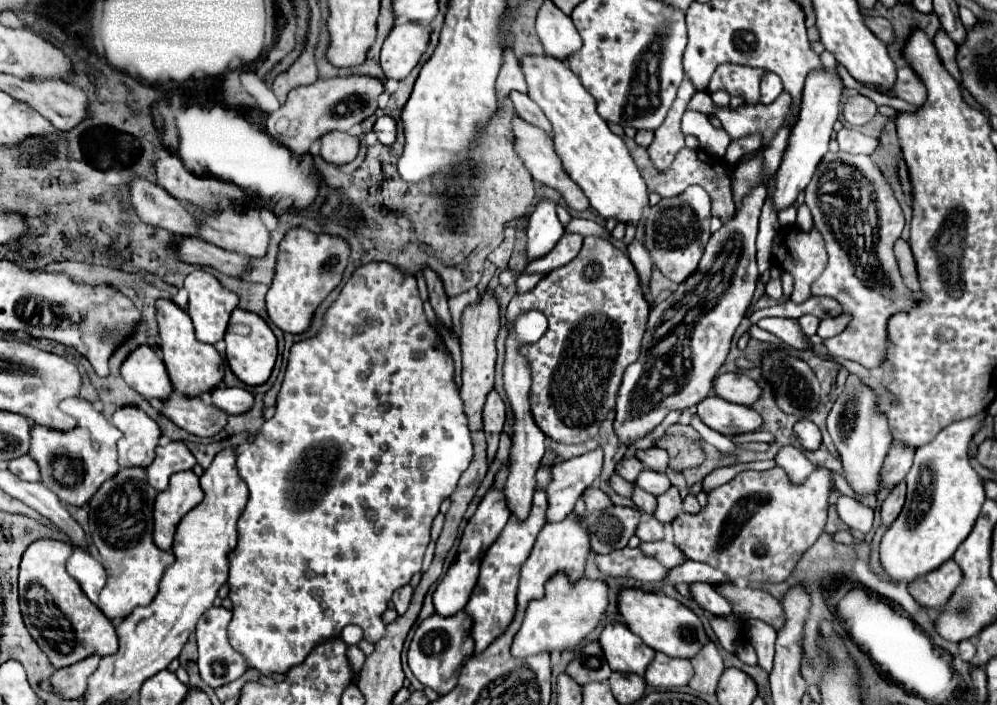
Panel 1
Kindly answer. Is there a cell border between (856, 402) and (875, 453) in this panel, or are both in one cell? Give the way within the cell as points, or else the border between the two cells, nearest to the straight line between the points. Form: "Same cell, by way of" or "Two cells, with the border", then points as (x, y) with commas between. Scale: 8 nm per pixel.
Same cell, by way of (875, 427)

